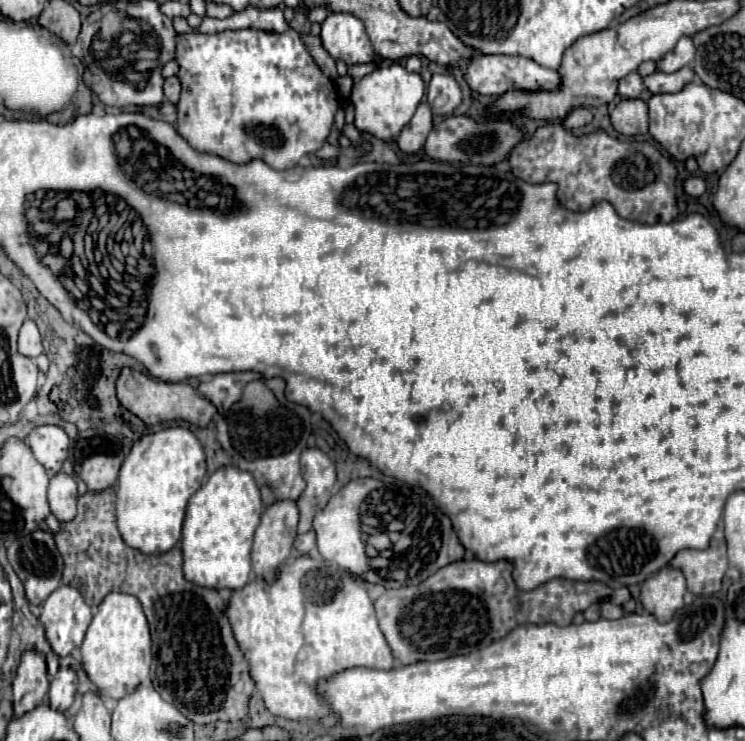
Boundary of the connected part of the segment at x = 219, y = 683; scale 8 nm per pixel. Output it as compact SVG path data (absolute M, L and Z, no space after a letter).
M107 487L99 493L87 491L79 497L77 515L75 519L61 523L59 531L55 533L57 549L65 561L63 569L63 583L75 585L89 607L97 607L103 597L111 591L123 591L135 595L143 611L147 613L151 625L151 637L155 647L155 677L157 677L157 691L169 703L173 703L189 721L197 725L217 723L217 721L239 721L247 715L247 703L255 689L255 683L249 677L249 665L233 637L231 625L225 617L225 605L217 591L203 589L199 585L189 583L183 577L183 553L181 547L175 545L163 555L145 555L133 547L129 547L119 531L115 521L115 489Z

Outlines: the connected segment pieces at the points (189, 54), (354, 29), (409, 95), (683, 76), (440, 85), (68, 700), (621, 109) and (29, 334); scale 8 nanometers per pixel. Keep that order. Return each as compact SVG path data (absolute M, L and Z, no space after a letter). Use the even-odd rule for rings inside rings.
M237 29L177 35L175 61L179 63L177 77L181 81L175 129L199 153L217 155L237 165L263 159L273 169L291 169L303 155L321 149L331 133L339 107L335 83L315 65L295 29L285 33Z
M331 13L321 23L321 41L333 59L343 59L347 65L361 65L375 59L363 23L351 13Z
M397 63L383 65L371 75L365 75L363 79L353 83L351 103L355 107L355 127L361 133L369 133L377 139L391 141L399 135L403 125L407 125L407 121L413 117L423 95L425 95L425 83L419 75L407 73L407 69Z
M683 67L675 73L651 73L647 75L643 81L645 81L645 87L651 91L651 93L677 93L679 89L683 89L683 85L691 83L695 79L695 73L691 67Z
M433 75L427 89L427 103L433 115L449 117L461 103L461 89L451 75Z
M59 669L59 673L51 681L51 707L57 711L65 711L73 705L77 693L77 675L71 669Z
M623 99L611 113L611 125L627 137L647 133L647 103L641 99Z
M27 319L19 331L19 353L25 355L25 357L37 357L41 355L45 349L43 349L43 343L41 343L41 335L39 335L39 329L35 325L35 321Z

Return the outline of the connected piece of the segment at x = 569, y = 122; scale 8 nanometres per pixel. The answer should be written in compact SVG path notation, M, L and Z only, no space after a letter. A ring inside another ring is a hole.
M573 109L567 117L565 117L565 121L563 121L563 127L565 129L579 129L579 127L585 127L585 125L589 125L593 121L593 113L589 111L589 109Z

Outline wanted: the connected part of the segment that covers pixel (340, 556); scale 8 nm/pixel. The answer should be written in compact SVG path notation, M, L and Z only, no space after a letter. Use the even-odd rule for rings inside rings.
M353 479L349 481L341 491L337 491L327 507L323 511L319 511L313 519L313 529L317 535L317 549L319 555L327 561L337 563L341 569L363 577L369 571L375 573L375 569L371 569L371 557L367 557L367 545L363 543L363 501L365 497L375 491L375 479Z

